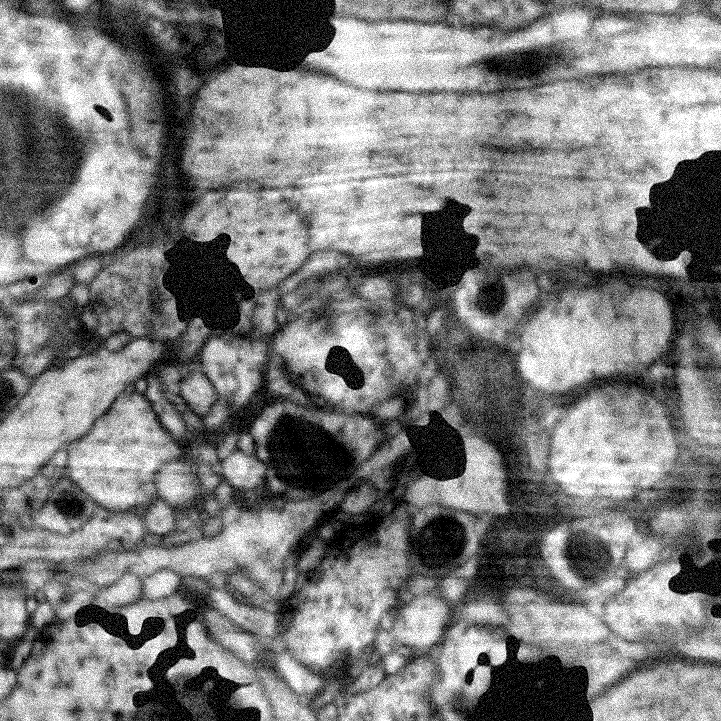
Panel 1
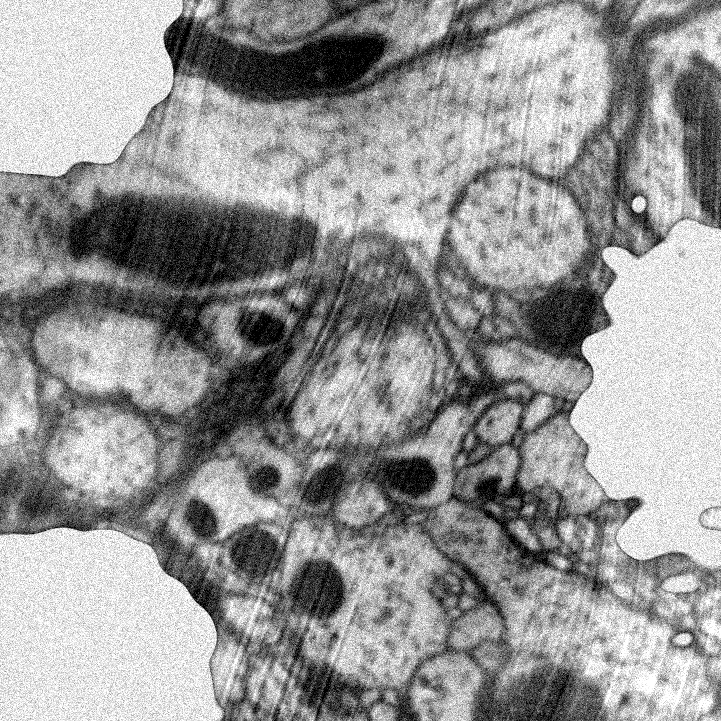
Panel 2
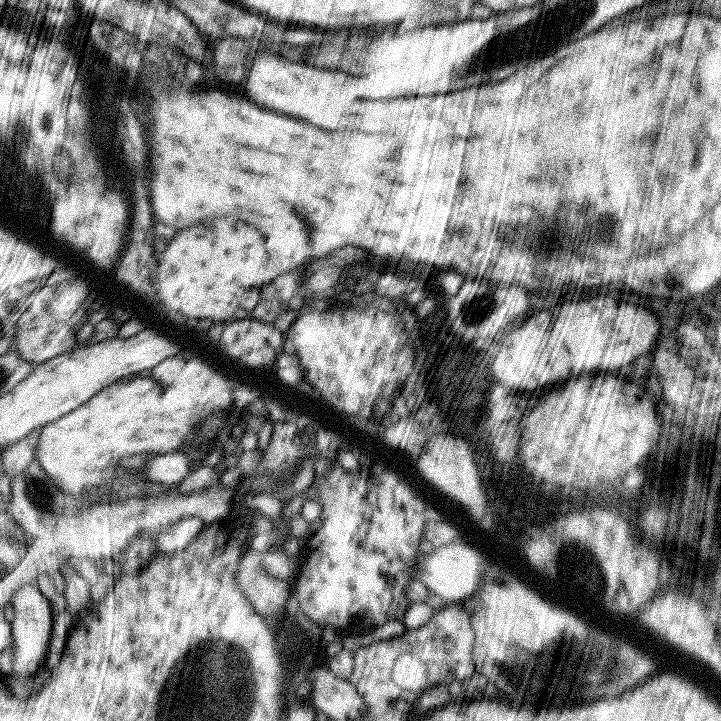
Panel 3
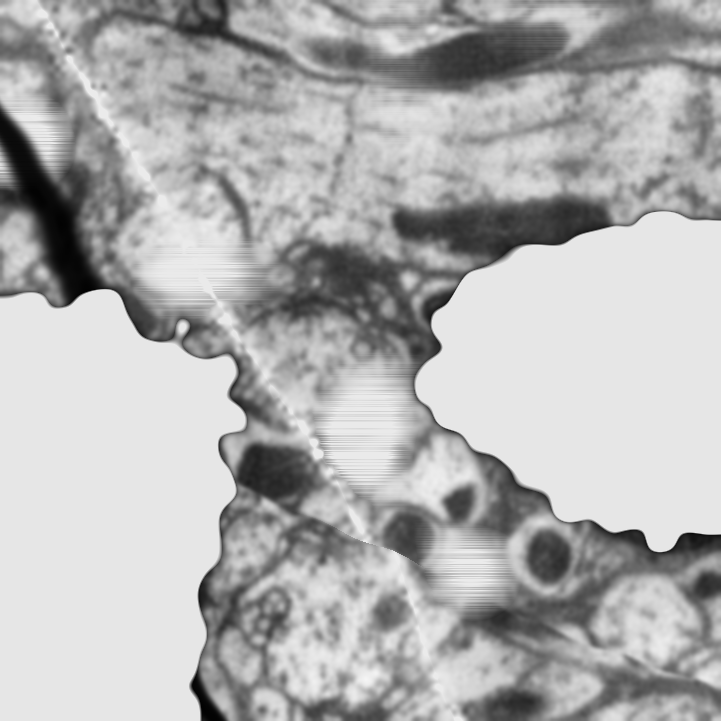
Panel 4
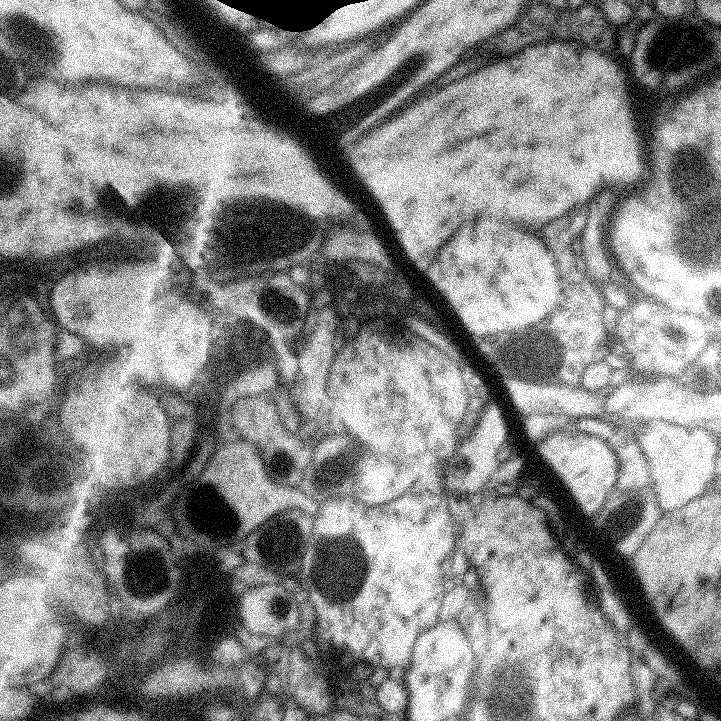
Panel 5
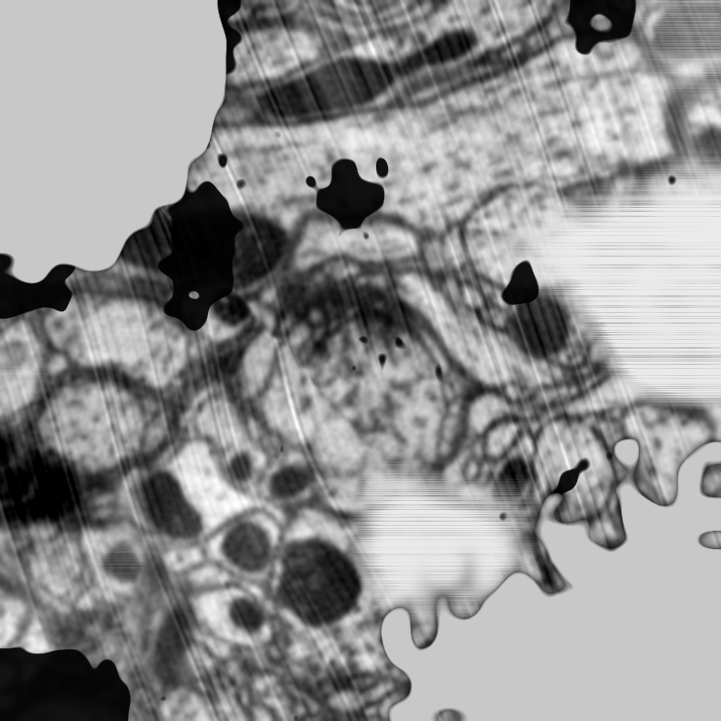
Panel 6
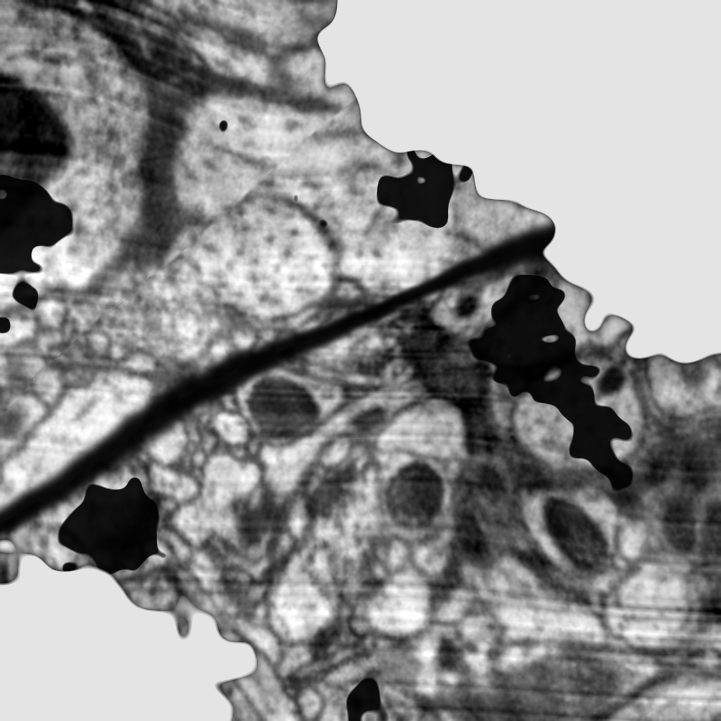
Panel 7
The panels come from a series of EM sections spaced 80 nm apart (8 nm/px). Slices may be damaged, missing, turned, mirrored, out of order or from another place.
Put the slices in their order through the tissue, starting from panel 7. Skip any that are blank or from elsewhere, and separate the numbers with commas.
7, 1, 3, 4, 2, 5, 6

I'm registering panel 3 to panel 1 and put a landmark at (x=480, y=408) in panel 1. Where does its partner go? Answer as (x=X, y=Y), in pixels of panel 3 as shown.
(x=445, y=407)

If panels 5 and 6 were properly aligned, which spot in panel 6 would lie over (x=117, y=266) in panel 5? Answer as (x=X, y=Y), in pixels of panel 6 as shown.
(x=112, y=300)

